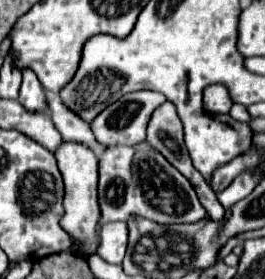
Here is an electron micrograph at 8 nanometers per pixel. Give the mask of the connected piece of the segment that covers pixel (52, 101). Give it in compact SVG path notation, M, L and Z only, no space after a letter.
M47 94L47 102L49 102L49 112L55 122L55 128L61 132L65 142L85 144L95 154L101 154L105 150L105 146L101 146L91 134L91 126L83 122L79 116L75 116L71 110L67 110L57 94Z

